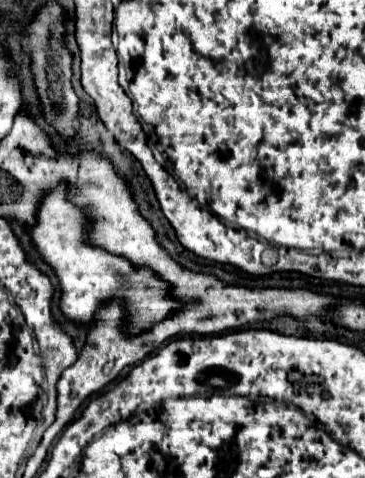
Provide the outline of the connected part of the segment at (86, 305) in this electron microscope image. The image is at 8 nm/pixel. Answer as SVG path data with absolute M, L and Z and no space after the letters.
M59 186L53 190L53 194L49 194L41 202L37 210L37 226L29 234L33 238L33 244L41 252L43 260L57 272L63 290L61 310L67 318L85 324L85 320L91 320L93 308L97 308L97 304L103 298L121 296L127 300L129 306L129 316L131 316L129 334L139 334L151 328L161 318L165 318L175 306L179 306L175 304L175 300L169 298L167 284L161 278L157 278L151 270L147 268L137 270L125 258L107 254L105 250L93 248L87 242L83 242L81 236L83 214L73 206L69 206L65 196L67 192L61 190Z

